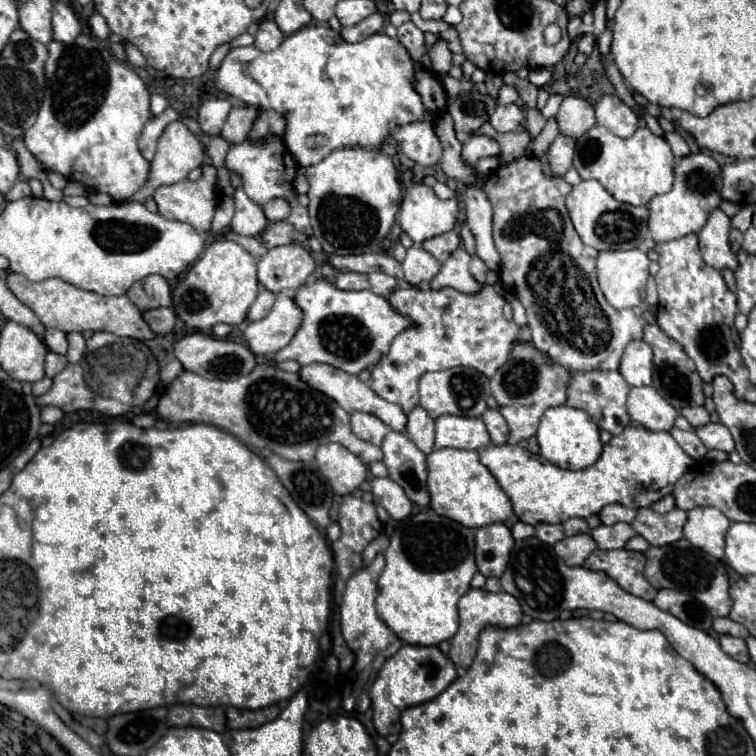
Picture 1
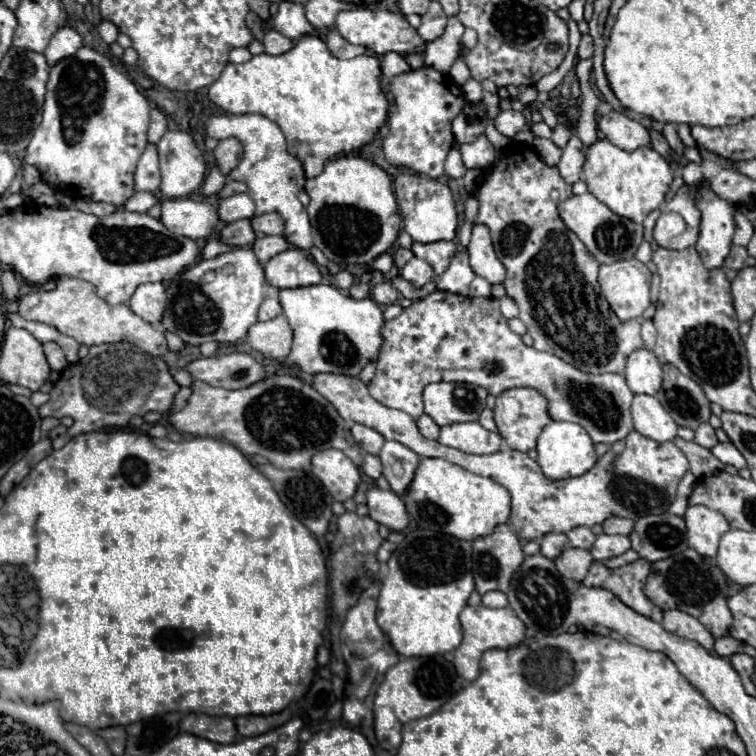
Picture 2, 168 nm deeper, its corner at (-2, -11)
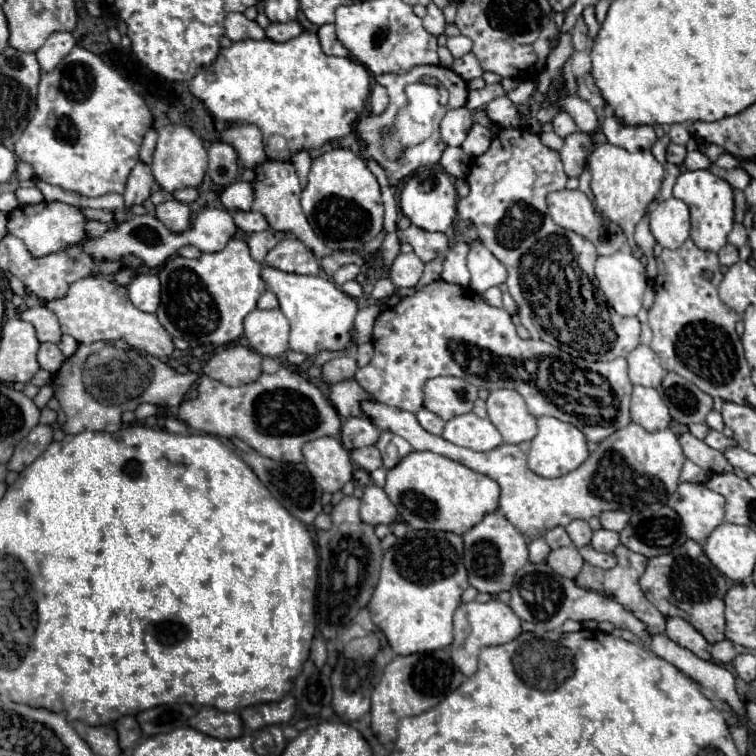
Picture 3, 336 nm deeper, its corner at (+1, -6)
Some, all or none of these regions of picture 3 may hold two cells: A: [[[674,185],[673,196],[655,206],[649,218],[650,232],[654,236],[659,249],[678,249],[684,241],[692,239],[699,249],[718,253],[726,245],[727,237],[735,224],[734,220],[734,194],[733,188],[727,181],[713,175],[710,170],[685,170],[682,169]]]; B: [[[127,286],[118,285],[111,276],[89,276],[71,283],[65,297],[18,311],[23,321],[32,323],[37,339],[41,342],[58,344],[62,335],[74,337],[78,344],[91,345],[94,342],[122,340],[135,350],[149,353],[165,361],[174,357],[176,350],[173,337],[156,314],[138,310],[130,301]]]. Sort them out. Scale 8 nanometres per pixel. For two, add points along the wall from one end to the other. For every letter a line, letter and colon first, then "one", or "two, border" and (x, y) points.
A: two, border (672, 196), (679, 198), (687, 207), (690, 219), (689, 238)
B: two, border (44, 303), (57, 317), (63, 333)

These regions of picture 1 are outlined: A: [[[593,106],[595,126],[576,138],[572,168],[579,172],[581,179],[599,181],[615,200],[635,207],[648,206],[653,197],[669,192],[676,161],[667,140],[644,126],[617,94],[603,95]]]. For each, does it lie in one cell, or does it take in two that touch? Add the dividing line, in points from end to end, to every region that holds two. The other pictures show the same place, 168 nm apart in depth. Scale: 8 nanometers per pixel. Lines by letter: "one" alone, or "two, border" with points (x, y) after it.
A: two, border (641, 123), (628, 137), (618, 136), (600, 124), (596, 124)

